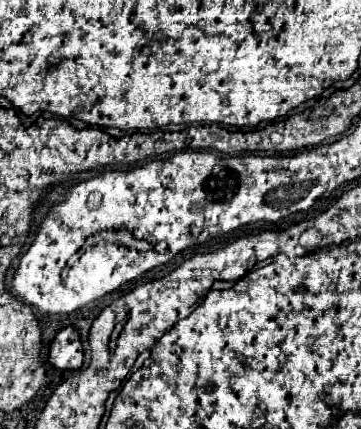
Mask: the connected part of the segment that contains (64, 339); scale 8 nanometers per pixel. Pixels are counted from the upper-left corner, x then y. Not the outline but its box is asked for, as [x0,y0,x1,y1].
[48,326,82,370]

